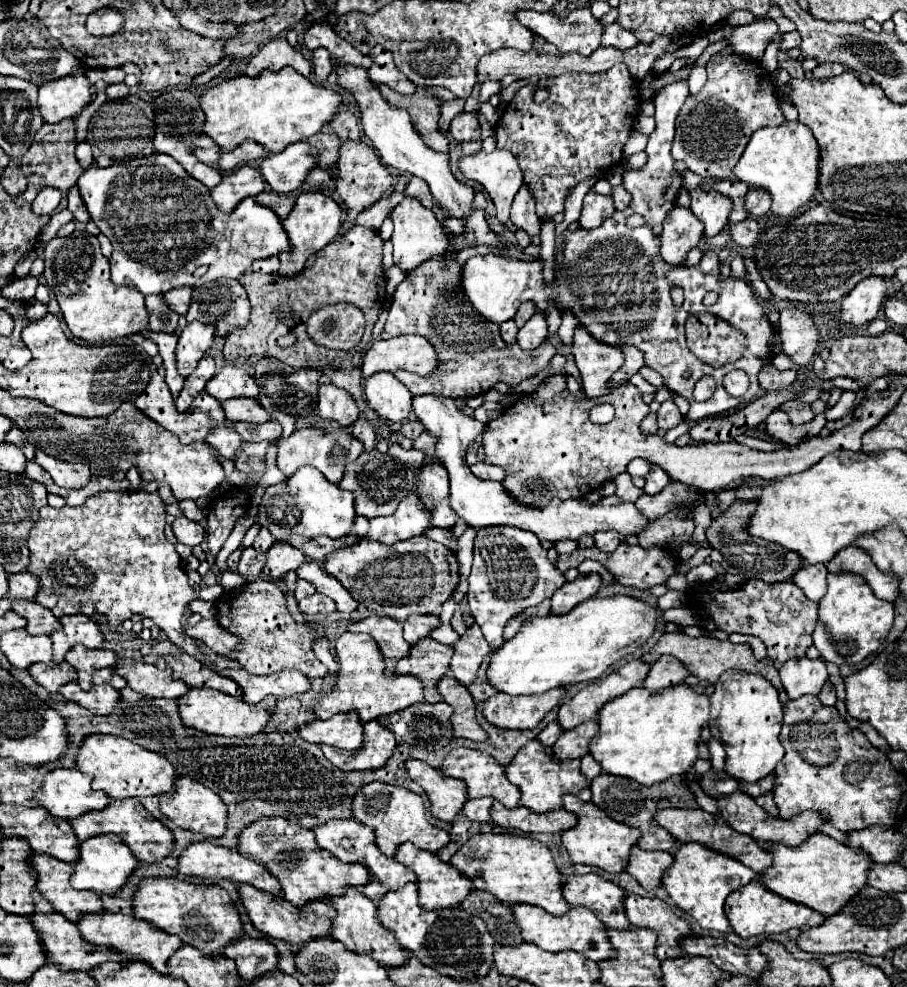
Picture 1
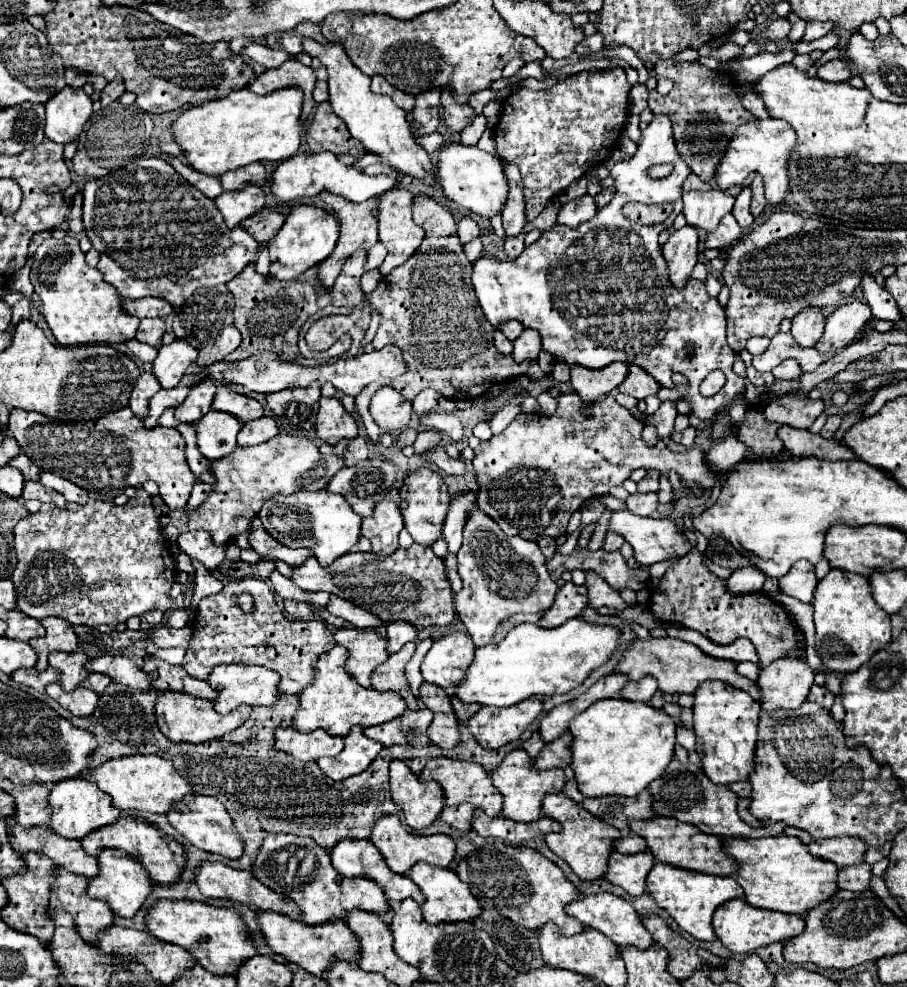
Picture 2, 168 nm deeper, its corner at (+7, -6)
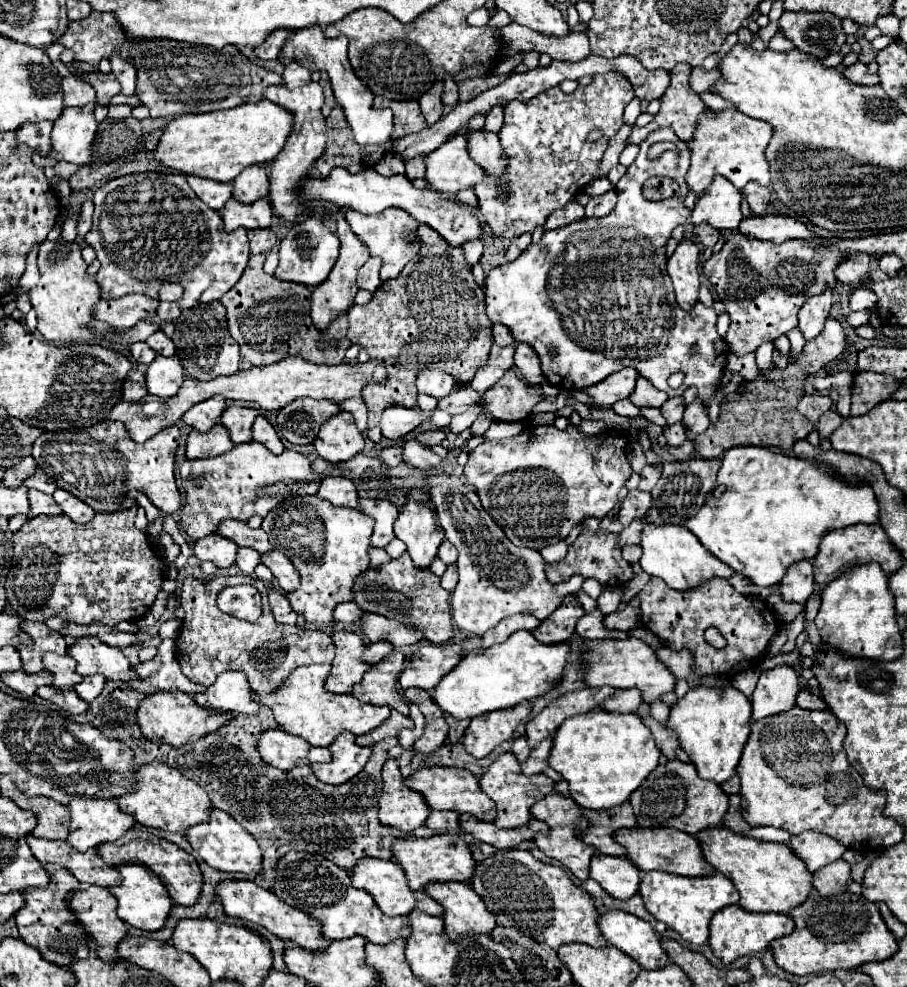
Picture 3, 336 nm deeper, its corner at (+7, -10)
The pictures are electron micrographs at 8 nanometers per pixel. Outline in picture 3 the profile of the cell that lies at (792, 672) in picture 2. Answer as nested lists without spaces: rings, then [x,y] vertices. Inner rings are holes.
[[[774,666],[760,674],[758,686],[752,694],[752,720],[790,710],[796,706],[800,692],[800,676],[792,666]]]

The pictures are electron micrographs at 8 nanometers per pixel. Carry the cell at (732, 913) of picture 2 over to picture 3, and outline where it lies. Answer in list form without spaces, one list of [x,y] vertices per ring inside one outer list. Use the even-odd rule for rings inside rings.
[[[726,906],[718,910],[712,918],[708,942],[716,958],[720,958],[724,964],[730,964],[744,954],[766,950],[772,944],[772,940],[782,938],[792,930],[794,930],[794,920],[788,914],[750,914],[740,906]]]

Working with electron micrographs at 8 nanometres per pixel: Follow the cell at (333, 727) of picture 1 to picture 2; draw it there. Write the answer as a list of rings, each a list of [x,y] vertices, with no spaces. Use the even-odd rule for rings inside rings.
[[[276,728],[276,750],[290,754],[302,762],[318,760],[322,756],[338,756],[342,752],[342,738],[330,736],[324,730],[302,734],[294,728]]]

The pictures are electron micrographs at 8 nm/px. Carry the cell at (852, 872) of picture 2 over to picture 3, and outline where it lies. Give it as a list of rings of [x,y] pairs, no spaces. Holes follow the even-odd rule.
[[[846,860],[832,862],[830,866],[824,866],[822,870],[814,872],[814,886],[822,896],[830,894],[842,894],[846,892],[852,876],[850,876],[852,866]]]

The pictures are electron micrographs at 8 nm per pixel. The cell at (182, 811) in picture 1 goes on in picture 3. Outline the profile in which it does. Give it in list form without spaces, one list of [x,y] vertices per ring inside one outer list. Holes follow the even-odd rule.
[[[210,808],[208,822],[196,824],[184,832],[186,840],[192,844],[198,858],[202,858],[206,864],[210,864],[216,870],[224,872],[242,872],[242,874],[260,874],[262,872],[262,852],[258,848],[258,842],[224,810]]]

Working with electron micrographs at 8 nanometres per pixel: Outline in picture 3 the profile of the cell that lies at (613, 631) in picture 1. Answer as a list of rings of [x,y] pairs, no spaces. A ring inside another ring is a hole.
[[[514,632],[506,642],[490,646],[490,648],[478,648],[470,652],[468,656],[462,658],[460,666],[456,666],[442,682],[434,688],[432,698],[434,702],[454,718],[474,718],[492,710],[502,710],[502,708],[512,708],[520,702],[532,702],[534,698],[550,692],[562,678],[566,660],[570,656],[570,644],[568,642],[558,642],[558,644],[542,644],[534,638],[532,632]]]

